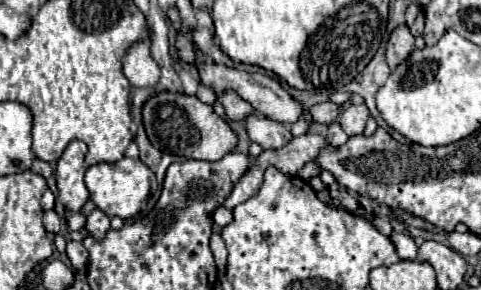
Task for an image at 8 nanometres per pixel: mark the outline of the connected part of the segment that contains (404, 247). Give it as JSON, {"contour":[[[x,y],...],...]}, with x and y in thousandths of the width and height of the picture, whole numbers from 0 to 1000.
{"contour":[[[815,803],[811,810],[811,824],[815,824],[815,838],[819,838],[819,852],[823,852],[823,866],[827,866],[827,879],[832,879],[832,893],[848,893],[848,900],[861,900],[865,893],[865,872],[869,872],[869,852],[865,852],[865,838],[861,838],[861,824],[852,817],[852,810],[844,810],[844,803]]]}

